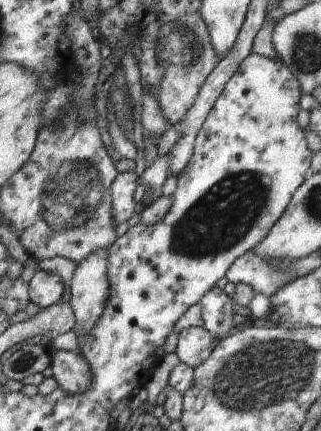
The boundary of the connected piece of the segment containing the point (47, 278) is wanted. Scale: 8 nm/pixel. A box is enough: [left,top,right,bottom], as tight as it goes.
[28,268,65,309]

